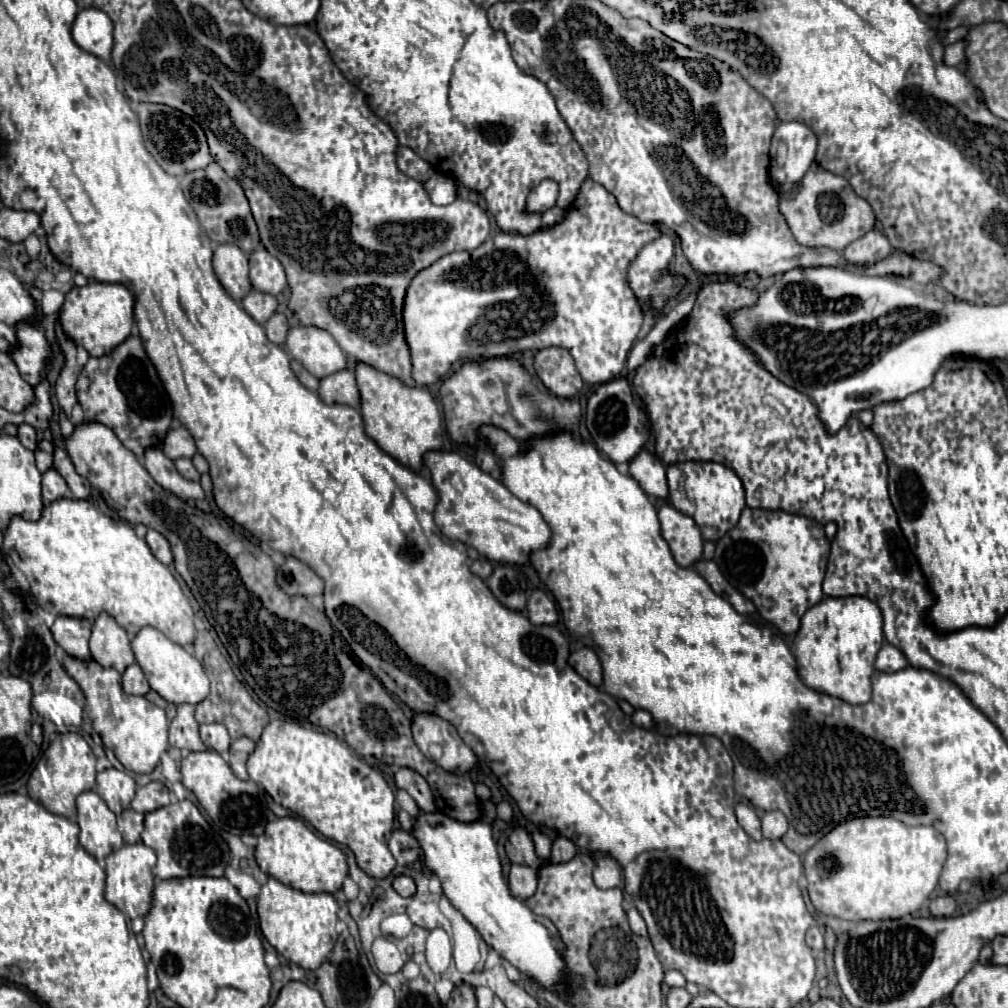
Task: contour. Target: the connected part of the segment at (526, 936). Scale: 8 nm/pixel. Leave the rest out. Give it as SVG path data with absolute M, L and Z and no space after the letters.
M423 814L417 818L413 834L425 852L425 864L439 876L449 902L469 920L481 938L501 954L523 976L529 976L539 988L569 998L573 994L569 970L563 954L557 950L557 938L551 934L553 922L537 916L523 900L515 898L503 878L501 860L491 834L483 822L459 822L445 814Z

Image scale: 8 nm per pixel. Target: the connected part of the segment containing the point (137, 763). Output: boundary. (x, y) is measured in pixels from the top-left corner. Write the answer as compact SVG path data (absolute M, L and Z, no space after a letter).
M71 656L65 658L67 674L81 686L89 716L93 720L95 732L99 732L105 748L113 750L117 760L125 770L135 774L149 774L157 766L161 754L167 750L167 716L165 710L151 704L143 696L129 696L121 688L121 674L117 670L107 670L97 662L81 662Z

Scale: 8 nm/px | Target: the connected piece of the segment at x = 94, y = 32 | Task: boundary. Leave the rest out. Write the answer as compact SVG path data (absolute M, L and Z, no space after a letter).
M85 8L73 22L73 40L97 58L107 60L113 48L113 22L99 8Z

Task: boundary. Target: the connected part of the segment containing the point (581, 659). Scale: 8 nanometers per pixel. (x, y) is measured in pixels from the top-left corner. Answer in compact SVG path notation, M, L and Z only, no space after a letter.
M581 648L569 656L569 664L577 670L579 676L589 680L593 686L601 686L601 662L593 648Z

